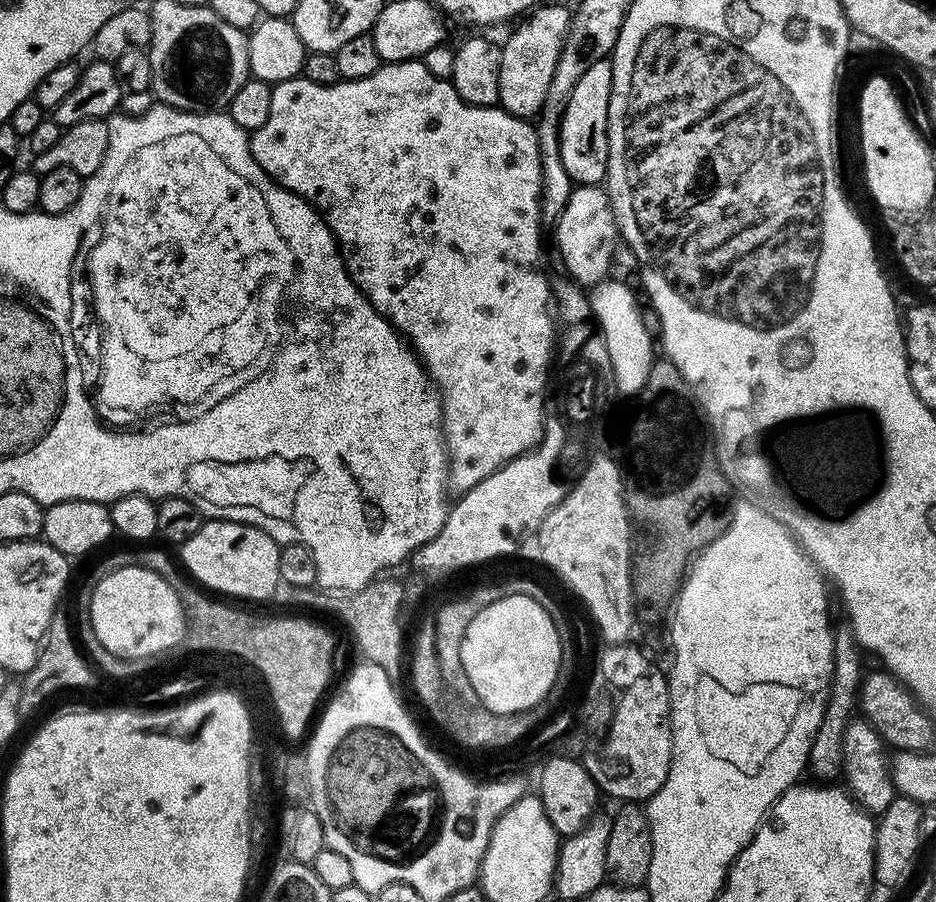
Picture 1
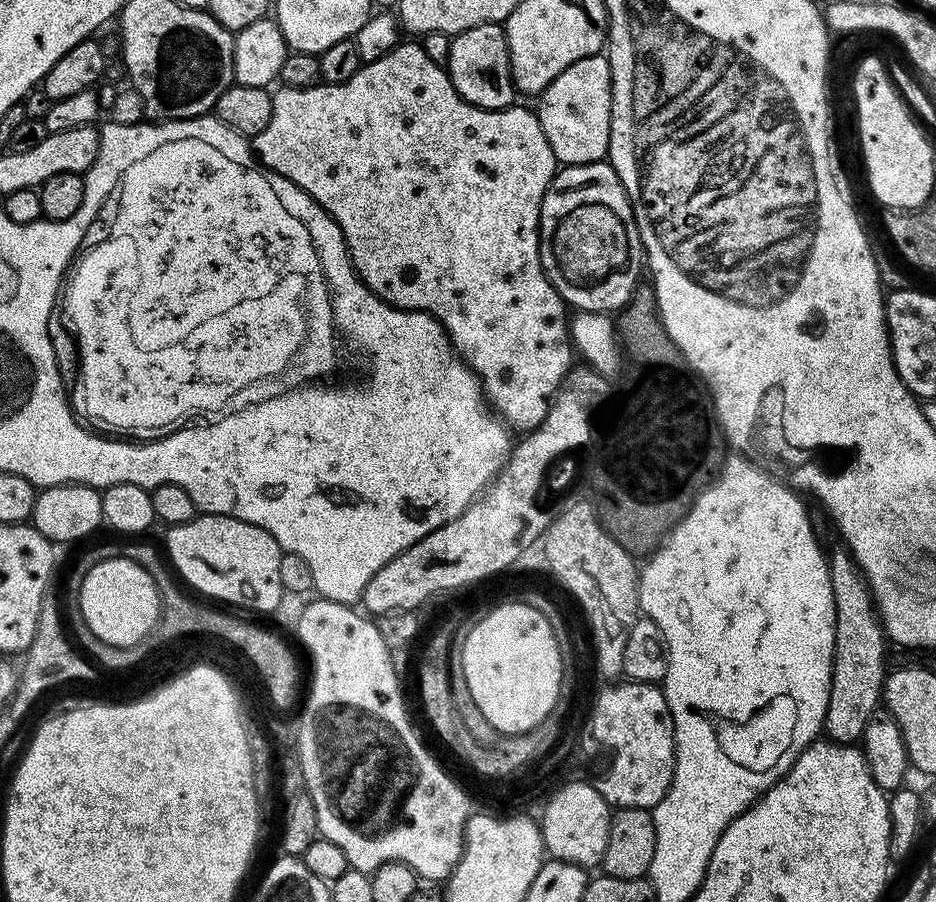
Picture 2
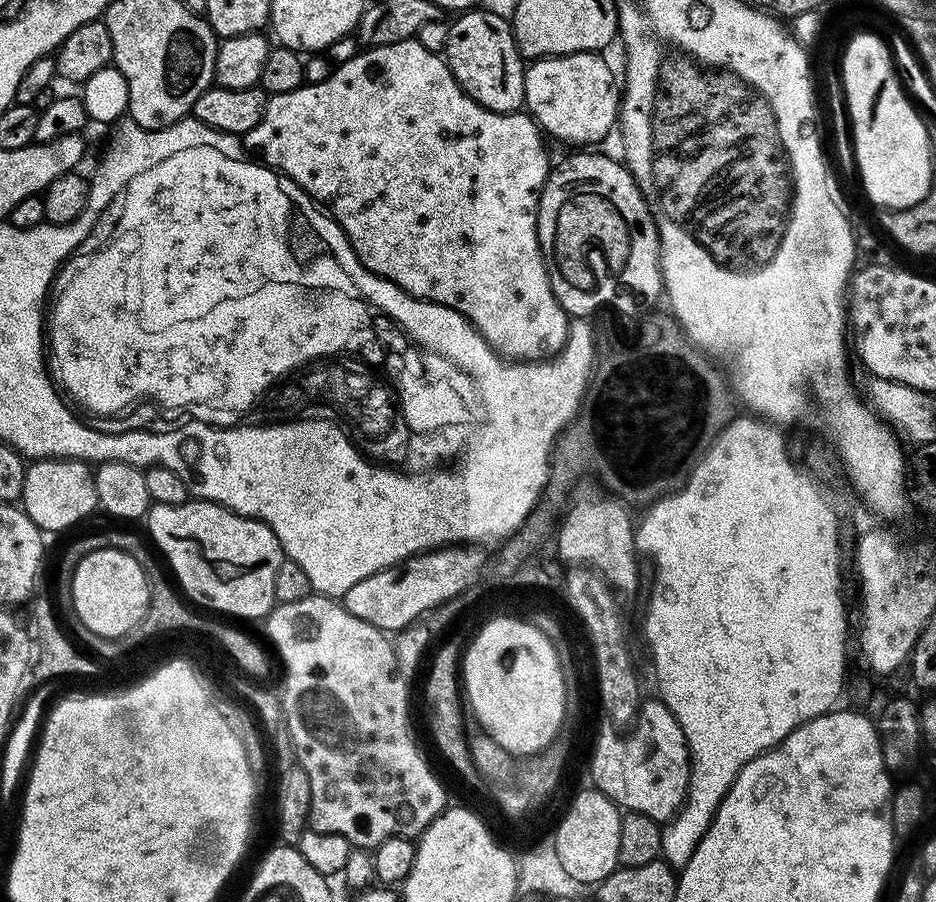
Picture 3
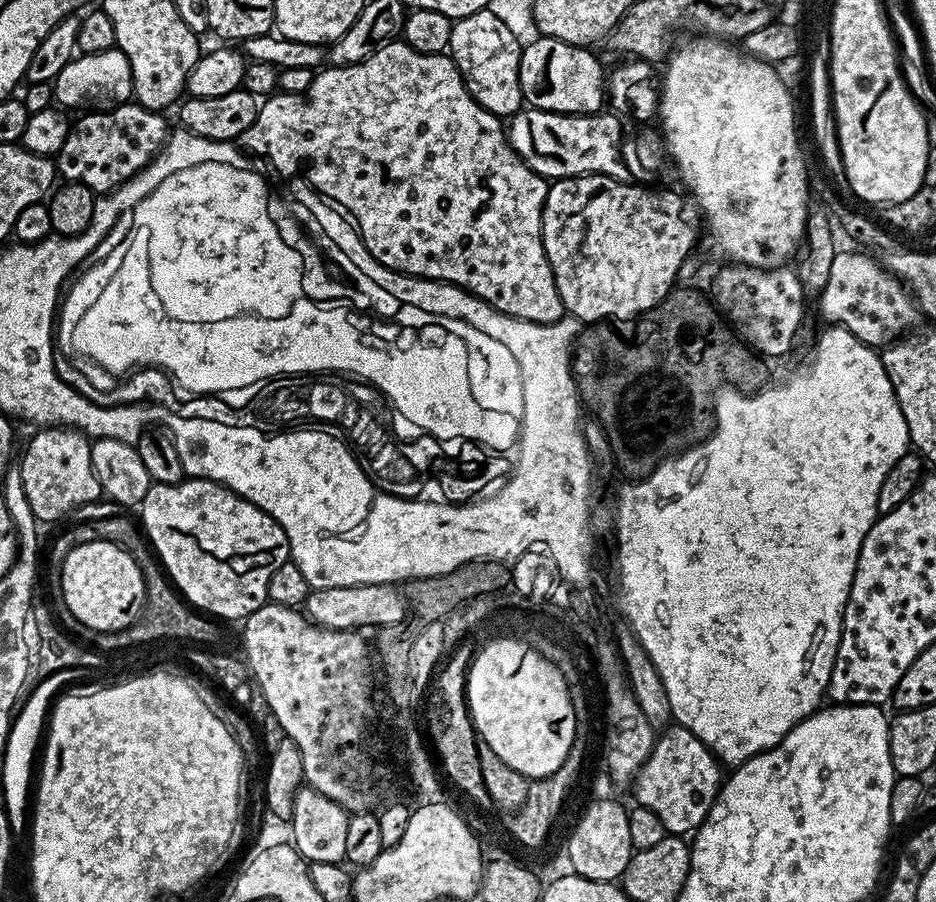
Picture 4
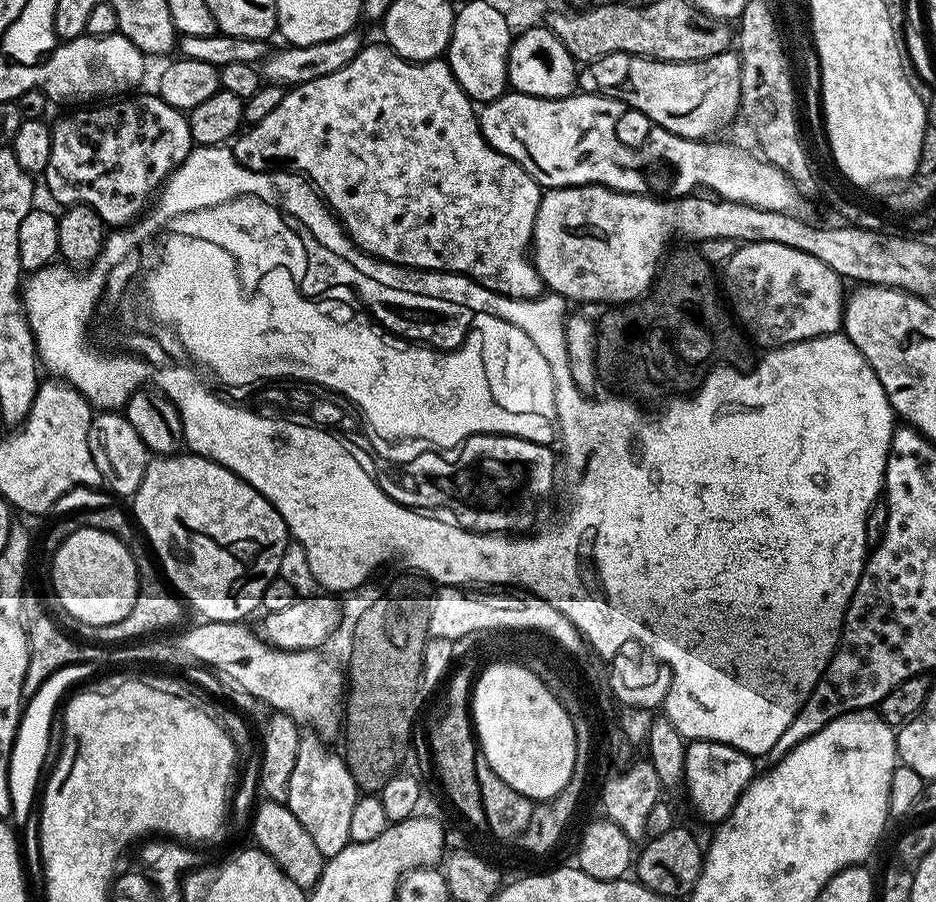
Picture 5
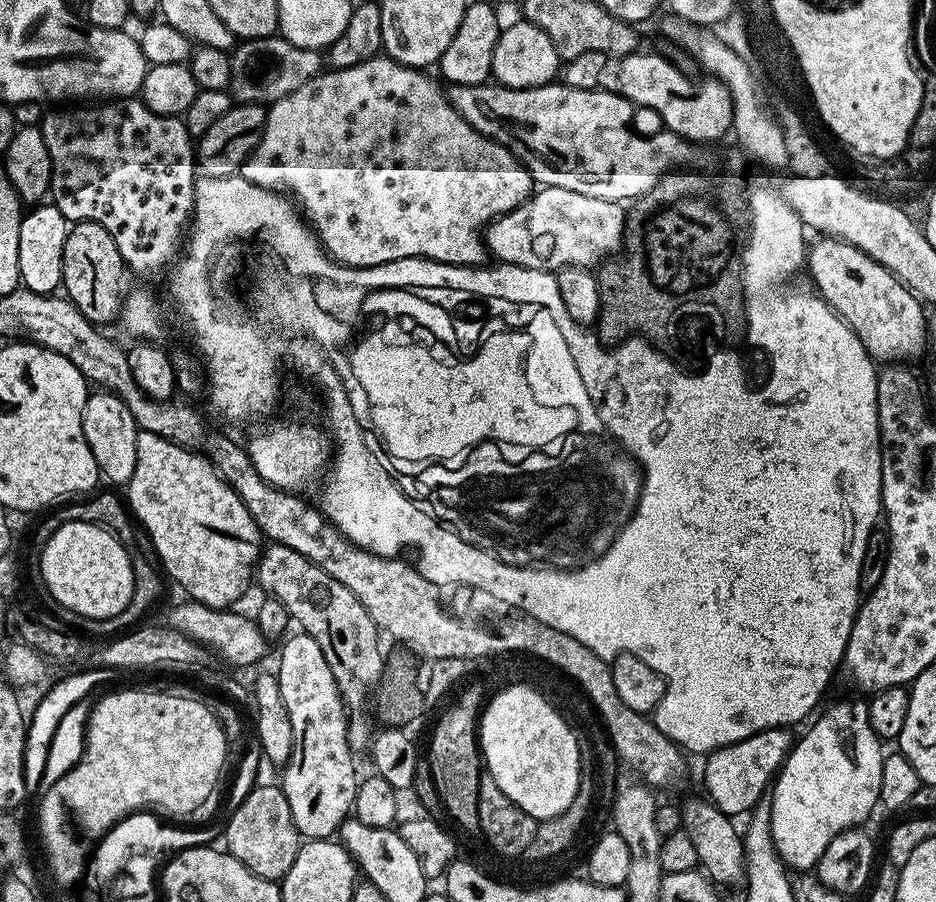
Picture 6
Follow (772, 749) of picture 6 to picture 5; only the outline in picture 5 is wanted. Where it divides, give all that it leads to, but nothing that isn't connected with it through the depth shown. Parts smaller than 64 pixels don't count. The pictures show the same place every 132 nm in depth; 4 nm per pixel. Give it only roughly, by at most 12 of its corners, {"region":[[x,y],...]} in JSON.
{"region":[[722,742],[686,750],[683,791],[712,826],[734,810],[757,761]]}

